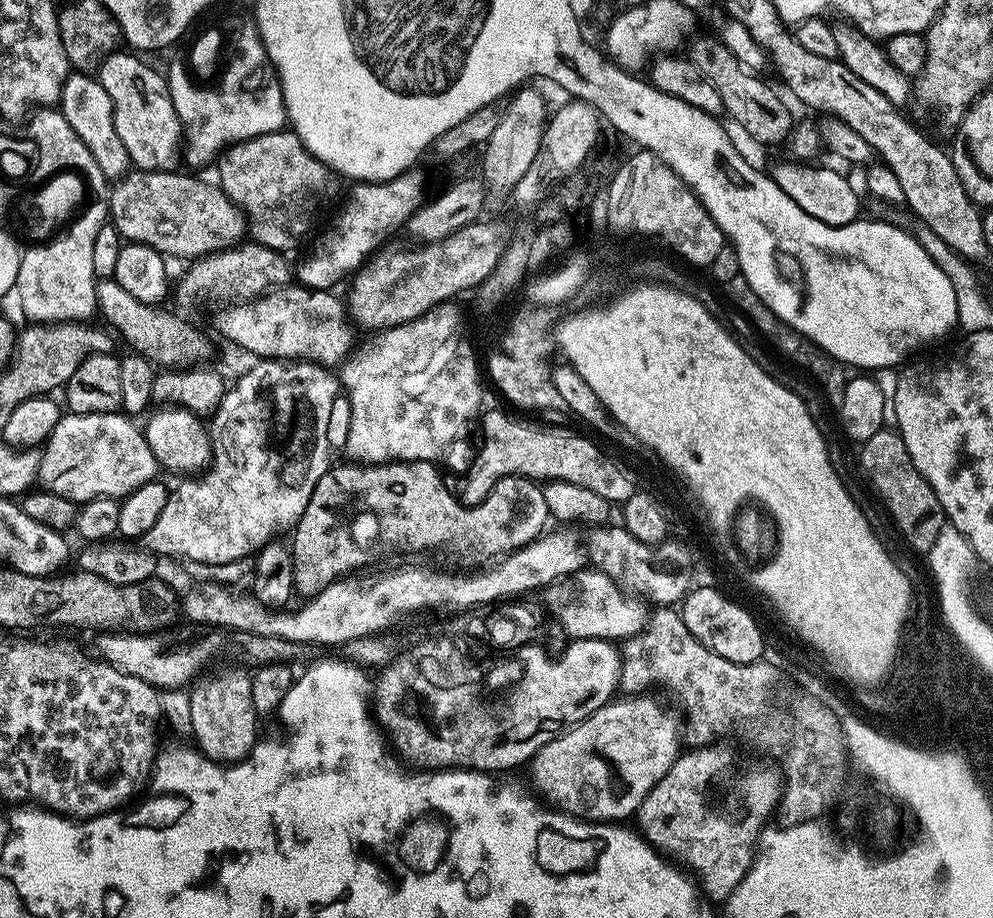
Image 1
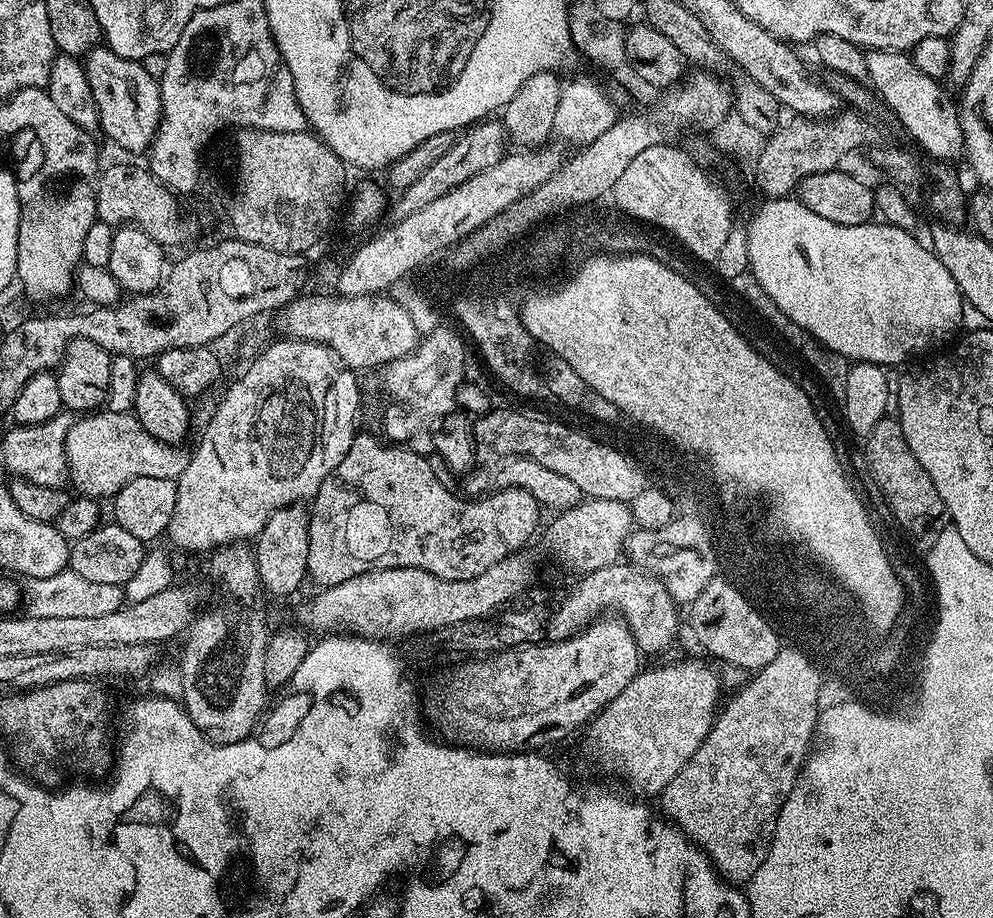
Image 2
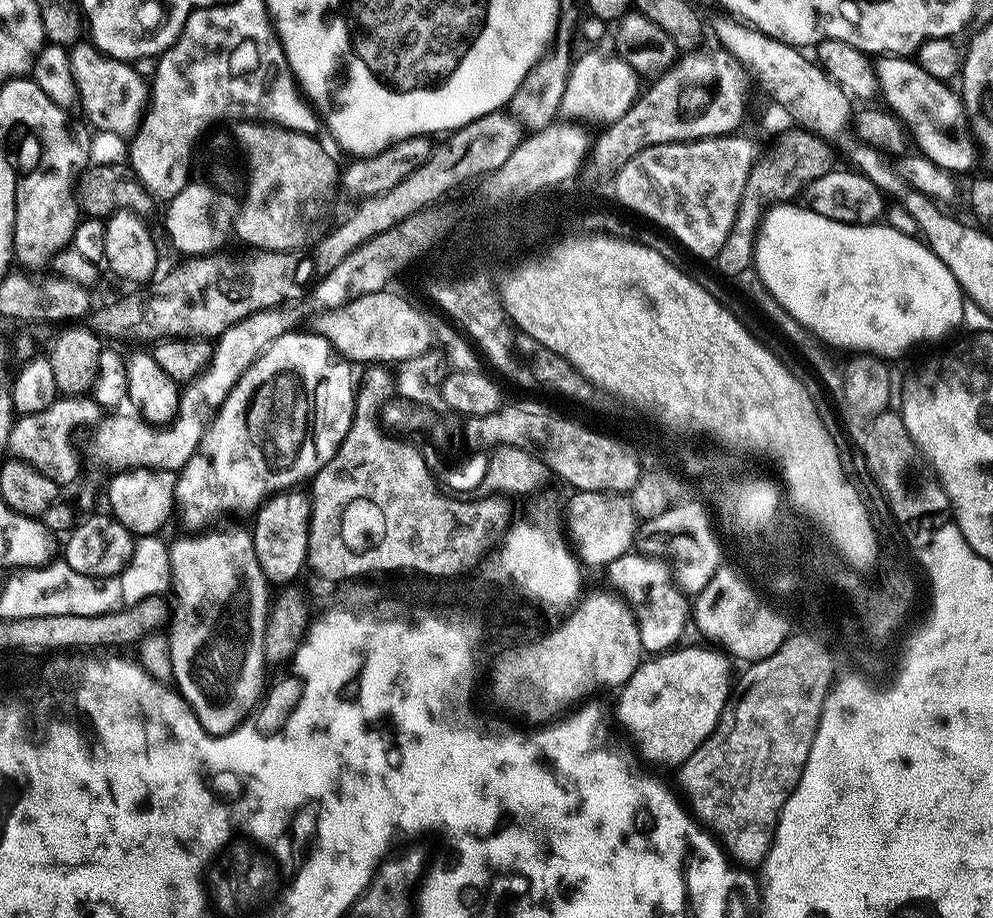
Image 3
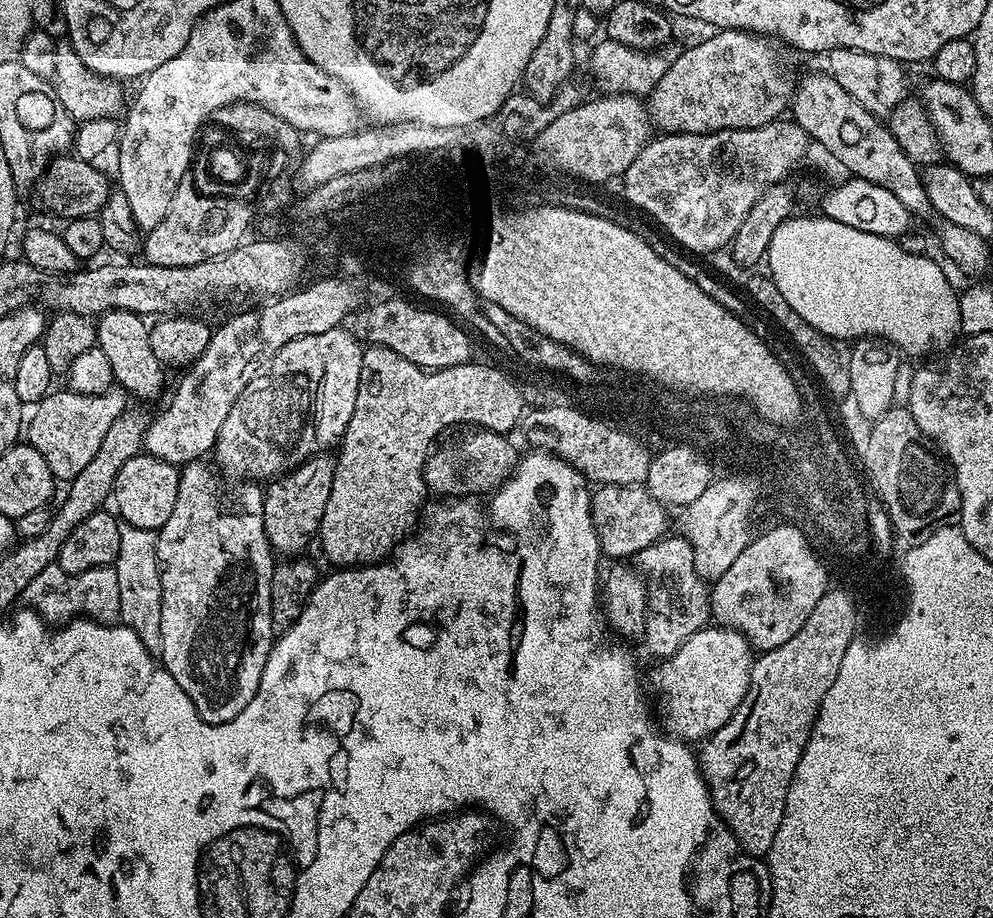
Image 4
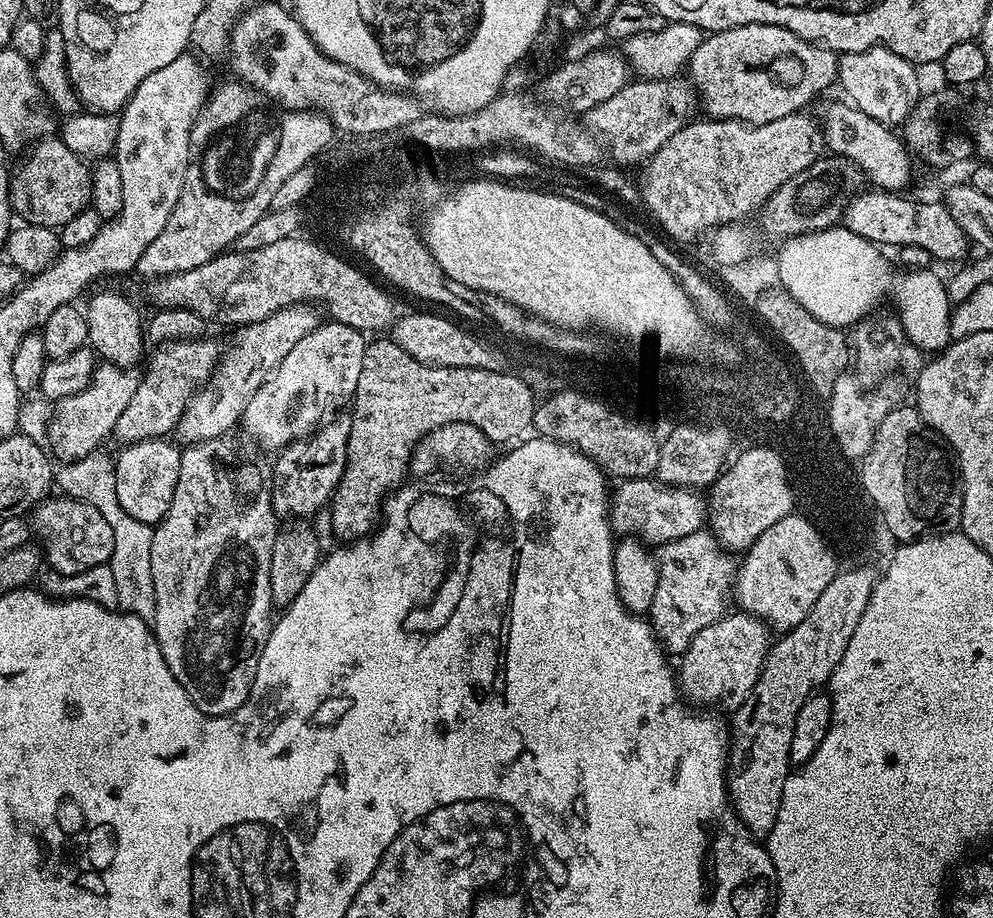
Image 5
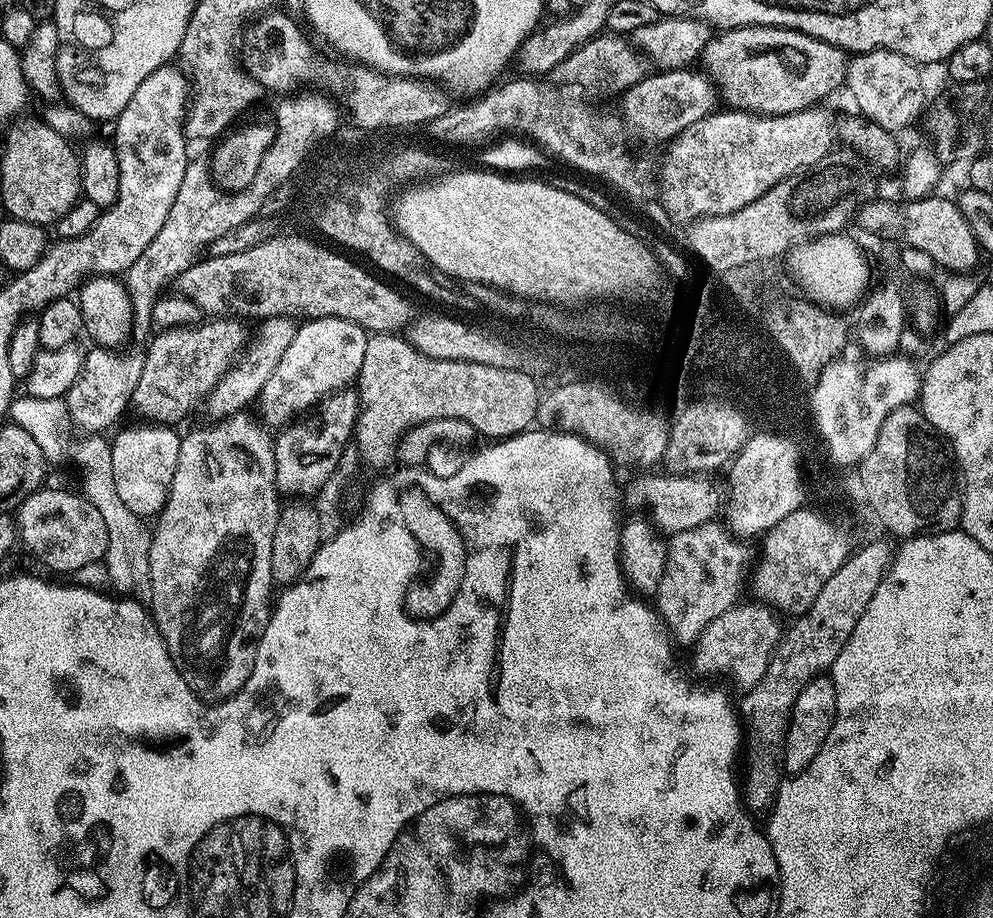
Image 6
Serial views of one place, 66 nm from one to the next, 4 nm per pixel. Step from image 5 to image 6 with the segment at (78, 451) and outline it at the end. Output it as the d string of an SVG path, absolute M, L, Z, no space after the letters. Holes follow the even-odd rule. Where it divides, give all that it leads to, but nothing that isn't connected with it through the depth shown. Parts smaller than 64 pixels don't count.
M92 346L89 347L87 351L84 352L84 365L82 366L82 370L78 374L78 378L74 382L74 386L71 390L68 391L66 397L66 403L68 406L68 413L71 416L73 423L79 428L82 429L85 433L88 434L104 434L107 433L109 430L108 427L111 424L116 424L119 422L120 419L124 416L124 411L127 408L130 408L132 404L132 395L134 394L134 390L138 386L138 378L142 378L142 366L144 365L144 352L138 350L138 352L120 352L124 350L117 350L116 348L101 348L99 346Z

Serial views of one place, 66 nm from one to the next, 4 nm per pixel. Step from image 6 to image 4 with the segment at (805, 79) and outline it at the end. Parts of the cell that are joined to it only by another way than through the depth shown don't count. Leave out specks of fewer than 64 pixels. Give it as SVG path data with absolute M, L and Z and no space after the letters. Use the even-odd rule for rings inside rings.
M716 30L701 44L685 50L672 61L670 70L662 74L662 82L646 97L648 119L653 129L664 134L685 132L706 134L731 128L757 128L771 120L779 120L789 111L794 91L794 76L788 73L780 52L769 37L747 30Z

